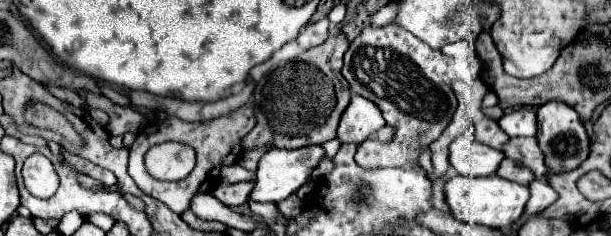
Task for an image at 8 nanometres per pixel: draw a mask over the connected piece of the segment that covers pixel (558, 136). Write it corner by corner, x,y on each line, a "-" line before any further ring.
545,103
539,107
537,111
537,139
539,139
539,147
545,155
545,165
549,169
549,173
561,173
561,171
573,171
577,169
587,157
589,157
589,137
587,131
577,115
577,111
573,111
573,107
565,105
565,103

